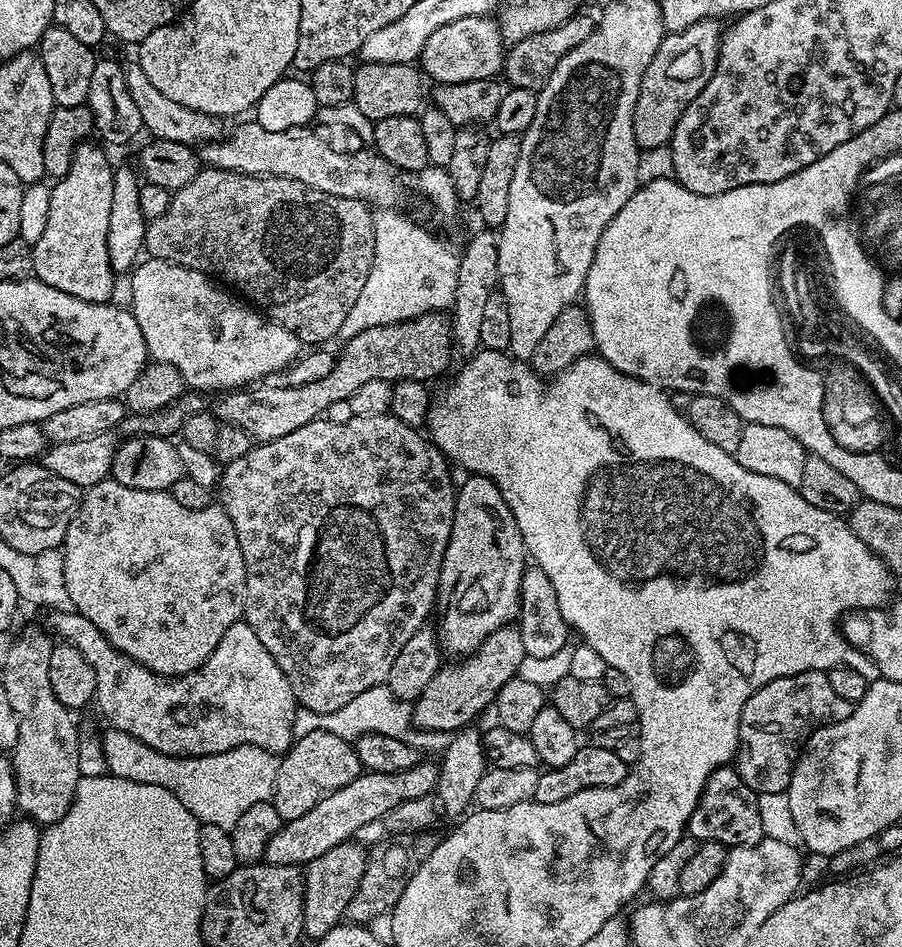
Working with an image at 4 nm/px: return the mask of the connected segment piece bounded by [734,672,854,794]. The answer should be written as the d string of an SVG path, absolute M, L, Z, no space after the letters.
M803 672L766 682L742 706L740 746L734 757L736 772L758 794L787 792L796 761L812 733L825 724L850 718L854 705L830 687L827 672Z

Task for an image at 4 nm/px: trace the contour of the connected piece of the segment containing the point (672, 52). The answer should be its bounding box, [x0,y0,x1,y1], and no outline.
[634,19,722,149]

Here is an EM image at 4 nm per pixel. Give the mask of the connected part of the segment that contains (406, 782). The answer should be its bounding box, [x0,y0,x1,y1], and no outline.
[264,762,438,868]

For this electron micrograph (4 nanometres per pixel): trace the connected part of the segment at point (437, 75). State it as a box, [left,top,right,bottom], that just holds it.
[418,15,505,84]

